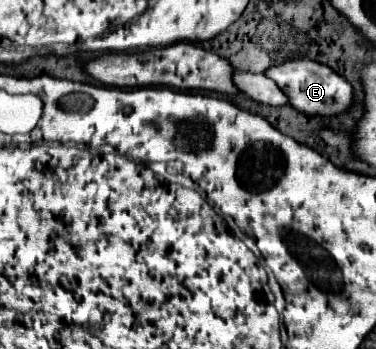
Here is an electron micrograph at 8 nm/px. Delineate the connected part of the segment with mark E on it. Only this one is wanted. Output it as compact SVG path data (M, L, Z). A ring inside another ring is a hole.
M288 60L282 64L270 66L264 72L264 76L274 80L278 84L278 88L282 88L282 92L286 94L290 104L294 108L298 108L298 112L308 114L308 116L340 114L340 112L348 110L348 106L352 104L352 86L342 76L338 76L334 70L330 70L328 66L314 62L314 60Z

